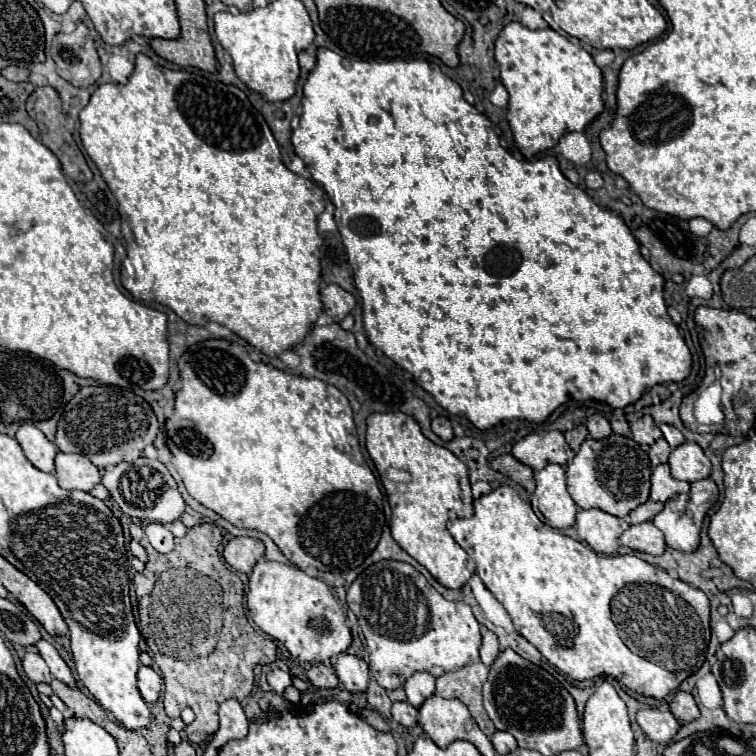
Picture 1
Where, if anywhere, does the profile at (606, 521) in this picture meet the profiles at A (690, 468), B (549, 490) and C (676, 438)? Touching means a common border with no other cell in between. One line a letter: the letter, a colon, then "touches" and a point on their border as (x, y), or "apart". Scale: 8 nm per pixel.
A: apart
B: touches (575, 517)
C: apart

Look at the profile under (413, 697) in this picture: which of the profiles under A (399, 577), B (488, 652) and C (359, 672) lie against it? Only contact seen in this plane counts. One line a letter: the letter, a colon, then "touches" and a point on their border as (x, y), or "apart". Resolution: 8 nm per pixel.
A: touches (419, 671)
B: apart
C: apart

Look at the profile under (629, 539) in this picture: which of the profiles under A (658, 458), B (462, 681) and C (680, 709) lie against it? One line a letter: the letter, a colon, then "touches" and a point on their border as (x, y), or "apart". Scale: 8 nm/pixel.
A: apart
B: apart
C: apart

